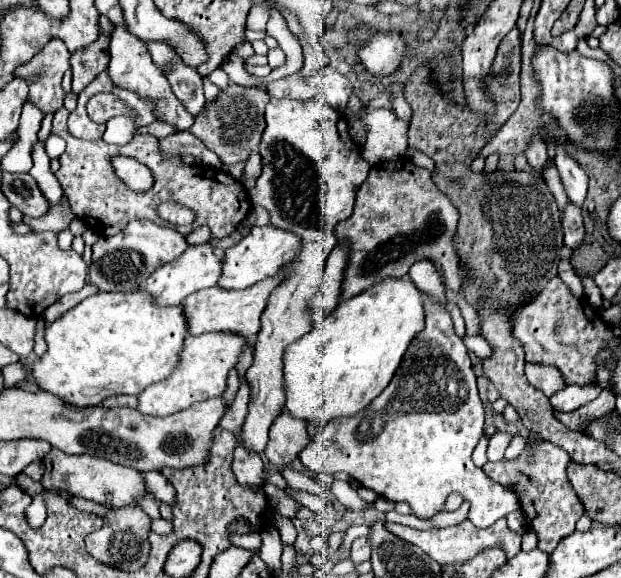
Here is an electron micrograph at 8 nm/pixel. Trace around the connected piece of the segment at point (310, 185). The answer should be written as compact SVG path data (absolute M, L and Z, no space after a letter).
M272 98L266 106L266 130L260 142L262 174L248 192L254 204L270 212L272 226L298 234L304 250L292 262L292 274L272 292L268 308L262 314L262 328L252 344L254 362L246 372L250 384L250 410L242 426L242 438L254 452L262 452L268 442L270 422L284 406L284 350L312 326L308 300L316 294L320 274L330 250L338 238L334 228L354 210L356 190L368 176L368 162L360 156L358 144L348 134L348 122L326 100L312 98L306 102Z

